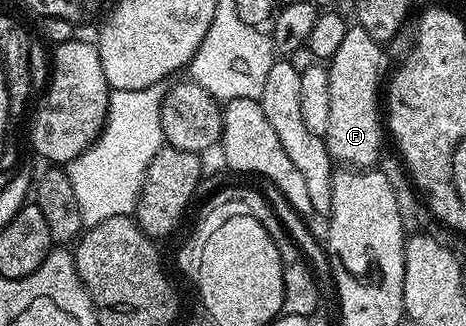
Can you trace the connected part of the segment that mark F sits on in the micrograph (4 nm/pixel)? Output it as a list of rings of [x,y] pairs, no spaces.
[[[352,25],[345,32],[345,41],[337,47],[337,56],[329,60],[329,128],[325,135],[327,150],[336,163],[347,168],[371,168],[378,163],[384,153],[383,134],[385,138],[385,118],[381,113],[381,87],[385,82],[383,69],[387,66],[387,54],[384,47],[369,32],[359,25]]]

